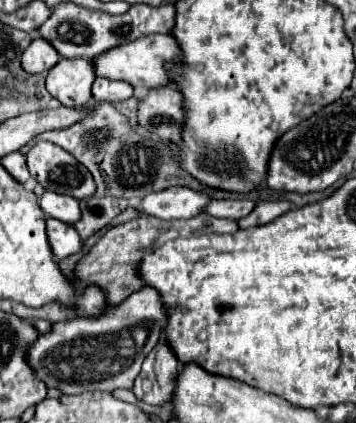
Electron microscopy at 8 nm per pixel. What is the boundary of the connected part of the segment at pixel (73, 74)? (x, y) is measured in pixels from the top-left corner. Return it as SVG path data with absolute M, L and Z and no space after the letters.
M61 59L47 73L47 91L69 109L85 107L93 95L93 63L87 59Z

